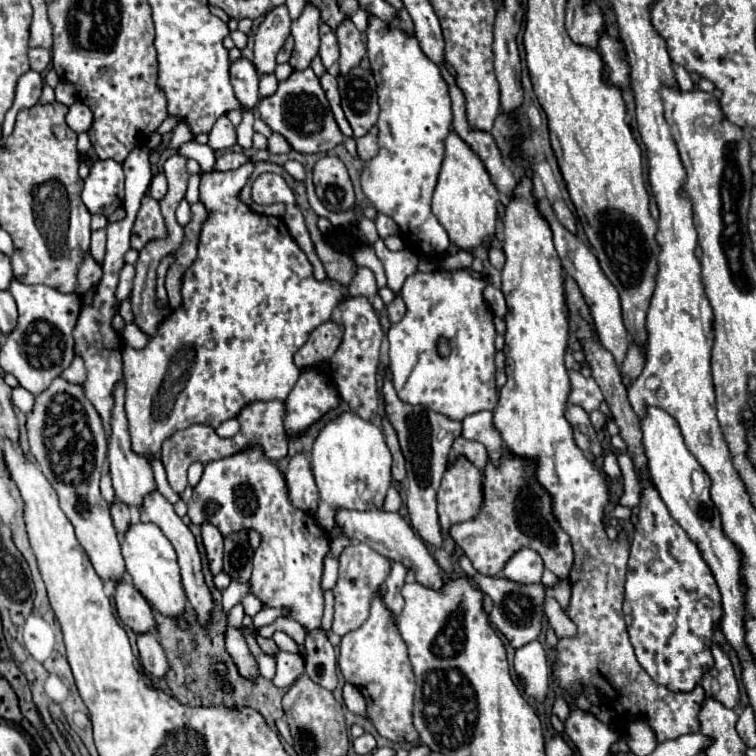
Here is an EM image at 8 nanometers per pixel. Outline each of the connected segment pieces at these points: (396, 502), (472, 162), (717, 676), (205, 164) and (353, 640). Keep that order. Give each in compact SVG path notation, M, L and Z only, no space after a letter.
M394 485L394 487L390 487L388 489L388 493L386 493L386 499L384 499L384 503L382 503L382 511L398 511L400 509L400 505L402 505L402 499L400 499L400 493L398 493L398 487Z
M452 131L446 139L446 155L432 199L432 213L442 223L450 241L458 249L464 251L472 251L474 247L490 249L490 239L496 233L498 205L500 205L500 195L498 191L494 191L494 183L490 183L490 175L486 175L482 161Z
M712 643L710 651L714 657L714 667L710 671L706 671L706 675L702 677L700 683L708 697L718 699L724 707L732 709L736 705L736 701L740 699L740 691L738 691L738 683L736 683L730 659L720 649L718 643Z
M190 141L190 143L184 143L184 145L180 147L180 153L182 153L184 157L192 157L194 161L198 161L202 173L214 171L216 157L214 157L214 151L212 151L210 145L200 145L200 143L196 143L196 141Z
M380 595L378 599L374 599L366 623L358 631L352 631L342 637L338 667L344 679L356 685L356 689L366 699L368 717L382 737L394 743L418 741L418 731L412 723L412 699L416 683L414 673L406 655L406 645L402 643L398 627L392 621L390 611L386 611Z

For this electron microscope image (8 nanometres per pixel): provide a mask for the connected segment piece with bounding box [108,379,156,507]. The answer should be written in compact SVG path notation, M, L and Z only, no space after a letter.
M120 379L120 381L116 381L116 385L112 389L114 409L112 409L112 419L110 419L112 435L108 439L108 465L110 465L110 477L112 477L116 497L122 499L126 505L138 507L138 499L142 499L142 495L146 495L146 491L154 491L156 483L154 483L152 469L148 467L146 457L136 455L132 451L128 421L126 421L126 413L124 413L124 393L126 393L126 383L124 383L124 379Z

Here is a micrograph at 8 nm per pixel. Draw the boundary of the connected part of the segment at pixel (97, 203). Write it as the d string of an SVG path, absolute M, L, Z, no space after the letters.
M114 159L96 161L84 179L82 201L92 215L110 215L124 203L124 171Z

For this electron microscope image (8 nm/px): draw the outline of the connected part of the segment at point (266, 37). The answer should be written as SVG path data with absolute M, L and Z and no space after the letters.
M286 5L272 9L260 23L254 35L254 67L258 73L274 73L276 53L290 35L290 25L292 21L288 17Z

